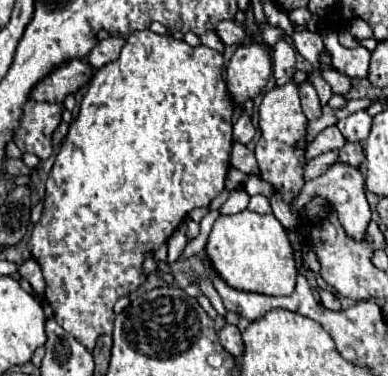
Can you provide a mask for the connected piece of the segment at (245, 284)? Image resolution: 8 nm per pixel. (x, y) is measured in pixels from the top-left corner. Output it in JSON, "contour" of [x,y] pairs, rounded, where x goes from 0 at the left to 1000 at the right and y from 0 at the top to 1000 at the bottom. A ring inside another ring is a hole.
{"contour":[[[629,556],[629,561],[603,566],[603,572],[567,572],[546,598],[526,673],[531,673],[546,715],[603,769],[675,779],[675,785],[747,785],[758,774],[763,710],[758,710],[753,652],[737,630],[737,609],[727,604],[727,593],[701,566],[696,572],[665,572],[655,561]]]}

